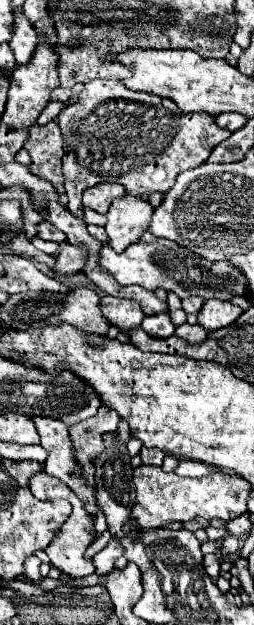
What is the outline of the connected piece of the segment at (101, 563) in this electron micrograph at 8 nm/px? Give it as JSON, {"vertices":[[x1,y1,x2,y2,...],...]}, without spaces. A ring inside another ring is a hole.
{"vertices":[[111,540,99,554,95,554,93,564,95,564,95,574,103,576,113,572,113,562,121,556,121,544,117,544,115,540]]}

